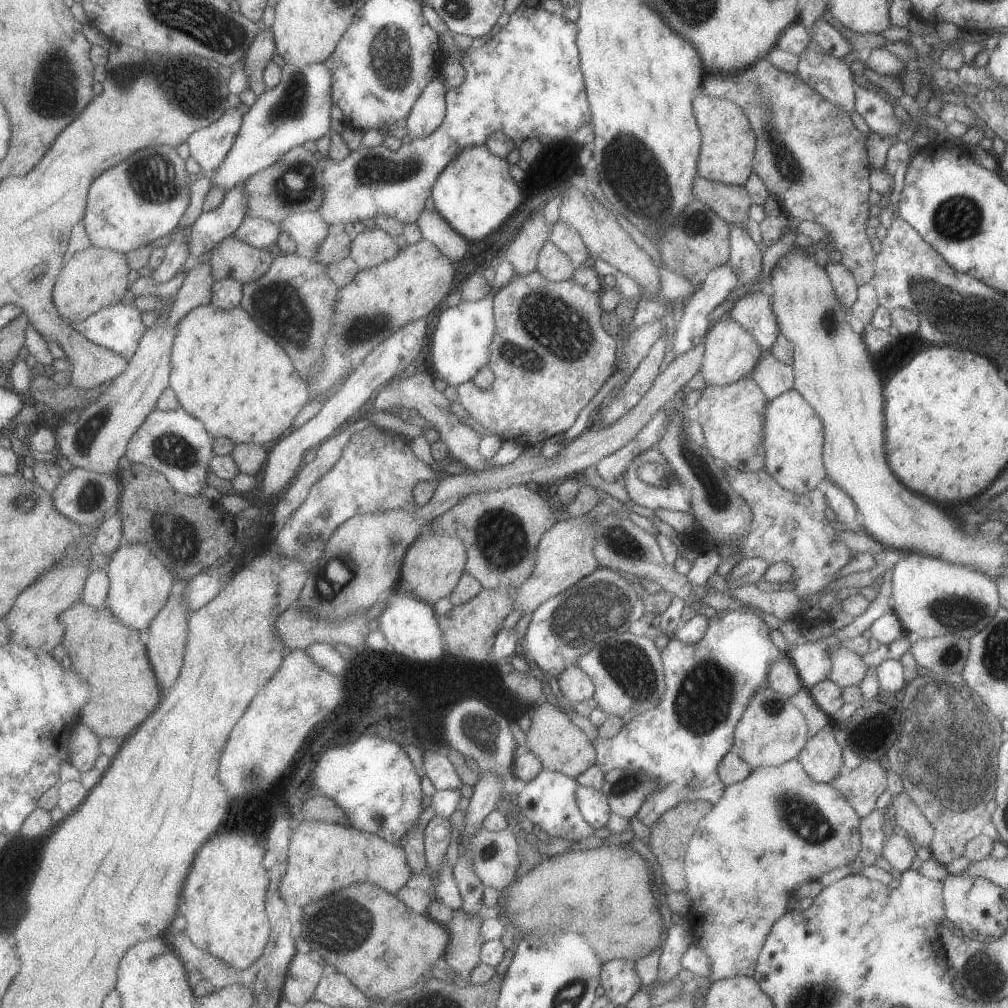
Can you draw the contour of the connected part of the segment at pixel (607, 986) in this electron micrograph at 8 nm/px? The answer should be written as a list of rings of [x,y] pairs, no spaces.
[[[611,959],[601,963],[600,986],[607,1000],[617,1007],[623,1007],[640,988],[632,963],[625,959]]]

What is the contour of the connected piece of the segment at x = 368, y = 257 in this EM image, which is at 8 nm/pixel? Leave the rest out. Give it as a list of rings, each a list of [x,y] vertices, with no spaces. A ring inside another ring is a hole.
[[[371,226],[353,237],[349,259],[354,260],[364,271],[399,256],[402,251],[399,248],[401,246],[397,244],[397,237],[379,226]]]

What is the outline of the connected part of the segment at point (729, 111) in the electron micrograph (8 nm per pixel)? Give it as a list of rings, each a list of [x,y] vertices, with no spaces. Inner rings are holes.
[[[695,96],[693,114],[699,126],[701,139],[696,174],[726,185],[743,185],[752,171],[756,141],[743,112],[730,100]]]

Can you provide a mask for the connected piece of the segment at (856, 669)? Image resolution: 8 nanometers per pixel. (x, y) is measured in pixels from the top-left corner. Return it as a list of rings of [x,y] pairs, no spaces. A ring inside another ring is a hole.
[[[847,647],[829,649],[831,670],[828,672],[829,680],[838,684],[840,688],[858,685],[868,669],[868,666],[859,655]]]

